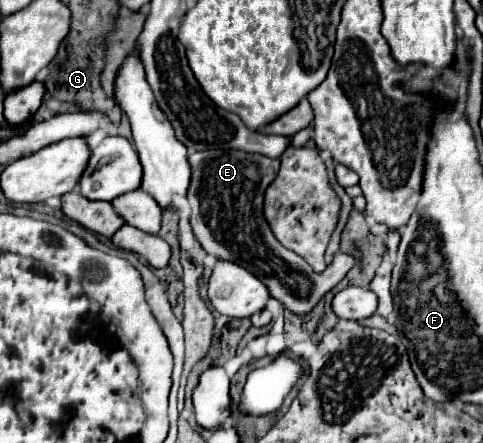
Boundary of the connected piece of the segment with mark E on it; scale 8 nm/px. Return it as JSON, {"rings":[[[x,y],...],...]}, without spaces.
{"rings":[[[213,149],[191,153],[189,163],[193,169],[187,195],[191,205],[191,227],[203,249],[209,255],[235,261],[249,269],[265,283],[271,297],[281,301],[293,313],[309,313],[357,263],[353,255],[337,253],[333,263],[319,275],[303,257],[285,249],[277,241],[263,215],[265,189],[275,181],[279,171],[279,165],[271,165],[269,157],[237,149]]]}

